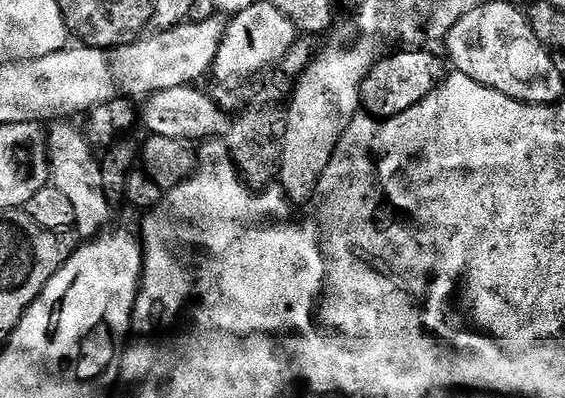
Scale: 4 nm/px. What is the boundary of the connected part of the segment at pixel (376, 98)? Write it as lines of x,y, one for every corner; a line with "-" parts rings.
400,49
395,53
389,53
384,58
372,66
370,73
366,77
366,81
360,90
360,105
367,114
373,119
389,119
398,113
406,113
406,109
410,109
414,105
418,105
418,101
422,101
428,94
439,85
446,77
445,60
435,55
432,49

